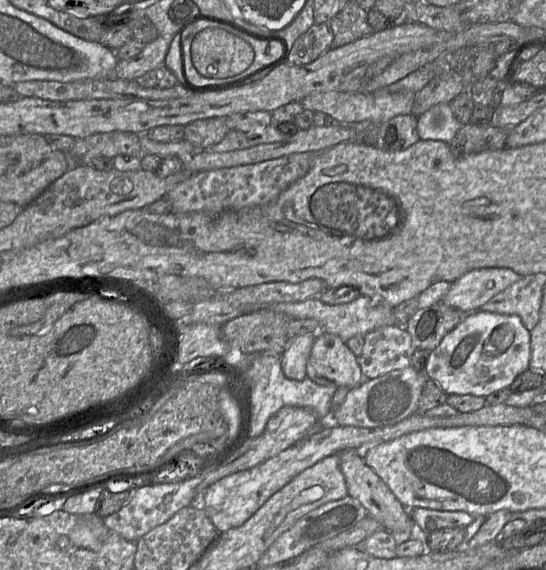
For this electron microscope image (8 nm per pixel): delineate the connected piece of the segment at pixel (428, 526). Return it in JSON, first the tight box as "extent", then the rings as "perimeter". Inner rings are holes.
{"extent":[409,508,474,543],"perimeter":[[[414,508],[409,511],[418,530],[413,537],[422,538],[424,543],[425,537],[434,531],[455,527],[465,529],[474,520],[473,515],[463,511],[442,511],[428,508]]]}

